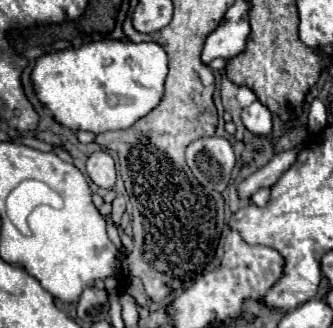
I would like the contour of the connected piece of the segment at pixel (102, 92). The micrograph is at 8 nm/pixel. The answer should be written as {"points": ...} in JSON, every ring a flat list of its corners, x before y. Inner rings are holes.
{"points":[[104,38,38,56,30,80,36,98,52,112,58,124,100,134,130,128,138,118,146,116,160,102,166,74,168,58,160,44],[108,96,118,96,118,102,110,106]]}

